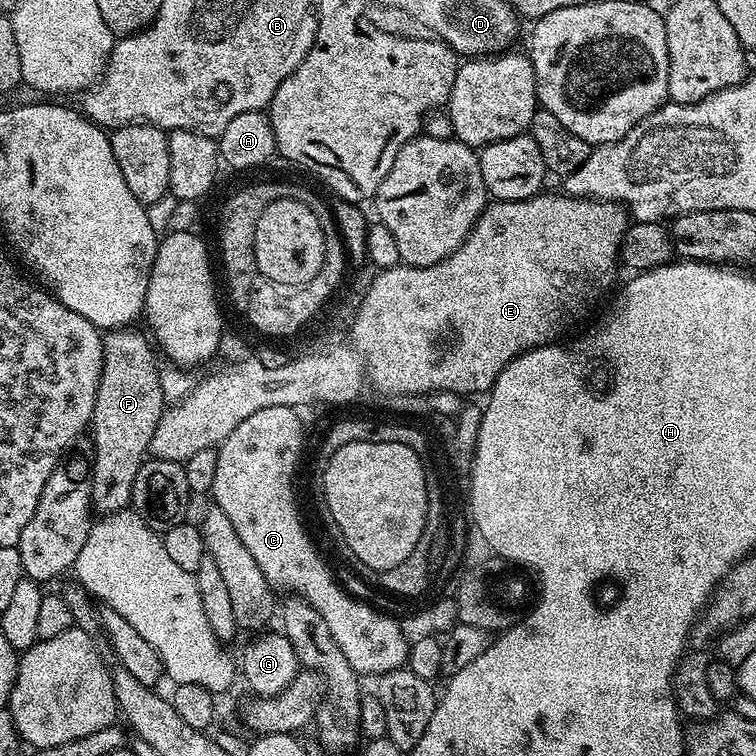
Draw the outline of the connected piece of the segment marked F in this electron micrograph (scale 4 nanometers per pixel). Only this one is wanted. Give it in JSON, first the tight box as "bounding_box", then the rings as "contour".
{"bounding_box":[90,328,166,514],"contour":[[[118,328],[103,337],[102,370],[90,425],[92,507],[100,514],[123,512],[131,505],[132,483],[149,455],[154,426],[166,407],[153,341],[134,329]]]}

